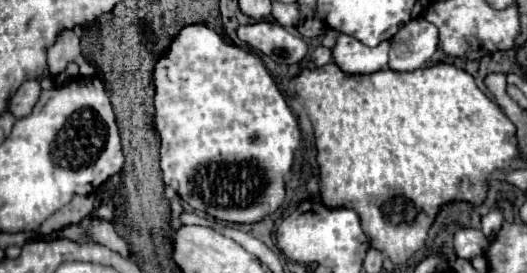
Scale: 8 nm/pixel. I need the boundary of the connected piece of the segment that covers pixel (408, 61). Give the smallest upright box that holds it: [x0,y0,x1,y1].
[387,17,437,73]

